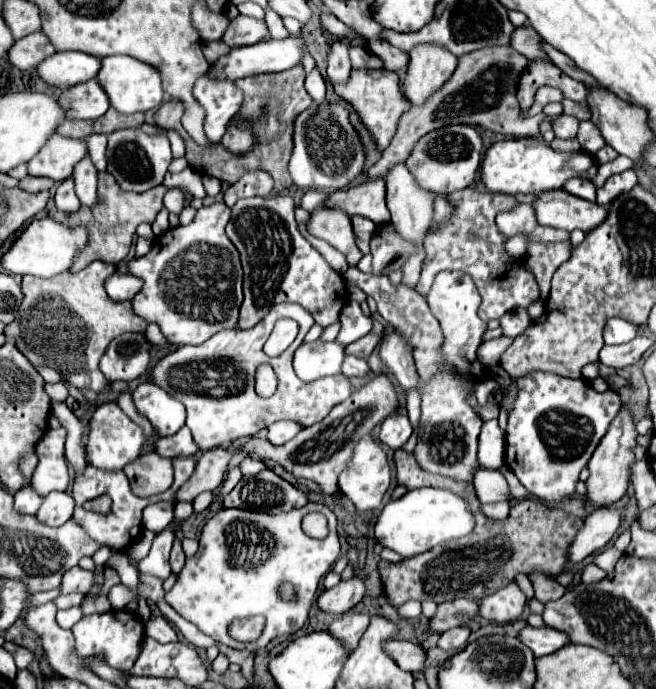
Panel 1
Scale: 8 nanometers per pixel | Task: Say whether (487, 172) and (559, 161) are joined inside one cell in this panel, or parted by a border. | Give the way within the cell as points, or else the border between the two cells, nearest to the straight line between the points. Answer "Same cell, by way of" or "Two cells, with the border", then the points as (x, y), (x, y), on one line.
Same cell, by way of (488, 171), (519, 172)

